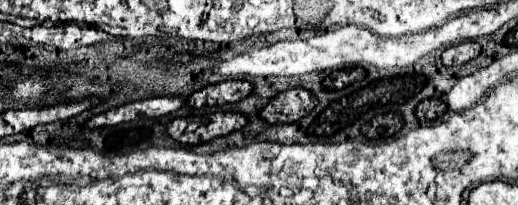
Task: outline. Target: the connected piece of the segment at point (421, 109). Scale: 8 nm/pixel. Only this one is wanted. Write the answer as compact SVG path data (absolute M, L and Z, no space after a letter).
M430 98L430 100L424 100L416 106L416 116L418 120L436 120L440 118L444 112L448 110L448 106L438 100L438 98Z

